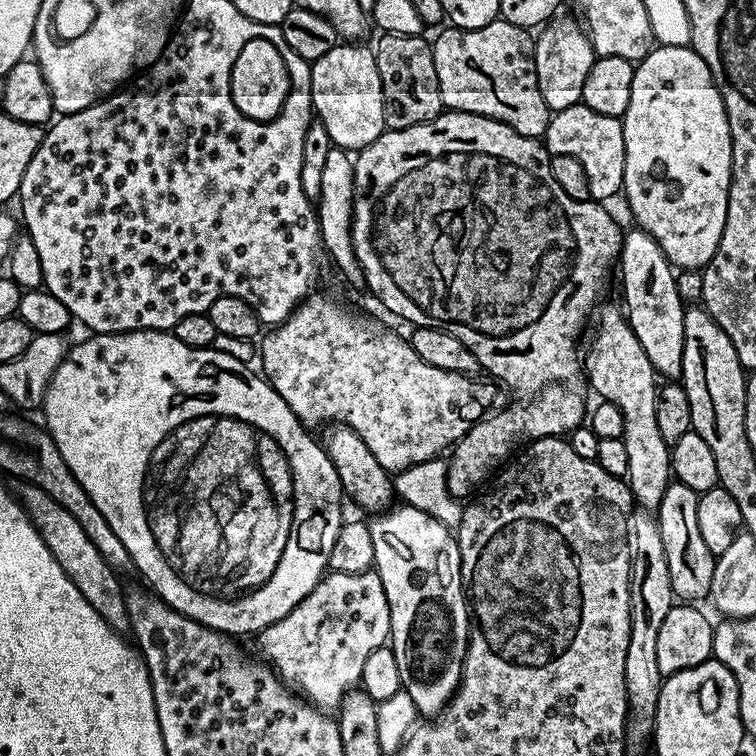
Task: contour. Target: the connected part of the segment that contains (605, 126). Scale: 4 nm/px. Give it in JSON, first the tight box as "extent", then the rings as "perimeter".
{"extent":[542,102,626,202],"perimeter":[[[581,102],[561,112],[552,112],[542,140],[553,157],[569,156],[580,163],[588,183],[587,195],[591,199],[608,202],[611,196],[621,195],[626,170],[626,142],[621,117],[603,116]]]}

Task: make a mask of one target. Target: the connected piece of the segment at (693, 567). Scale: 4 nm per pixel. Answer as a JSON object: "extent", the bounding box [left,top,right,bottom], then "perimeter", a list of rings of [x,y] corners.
{"extent":[658,483,716,602],"perimeter":[[[671,483],[662,494],[658,509],[662,546],[666,546],[666,566],[670,566],[670,586],[673,597],[684,602],[700,602],[712,591],[716,557],[706,546],[698,531],[698,493],[685,484]]]}

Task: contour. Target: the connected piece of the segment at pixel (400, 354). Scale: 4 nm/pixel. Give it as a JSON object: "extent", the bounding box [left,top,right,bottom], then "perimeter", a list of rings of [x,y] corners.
{"extent":[259,295,505,474],"perimeter":[[[309,295],[294,309],[290,318],[275,325],[269,331],[272,333],[259,341],[259,367],[264,379],[305,426],[324,424],[353,428],[380,465],[389,474],[395,474],[415,464],[437,459],[444,447],[445,451],[461,440],[478,421],[493,410],[505,407],[505,393],[499,383],[438,370],[438,366],[422,362],[405,337],[403,340],[398,333],[364,316],[347,312],[338,301],[328,296],[316,295]]]}

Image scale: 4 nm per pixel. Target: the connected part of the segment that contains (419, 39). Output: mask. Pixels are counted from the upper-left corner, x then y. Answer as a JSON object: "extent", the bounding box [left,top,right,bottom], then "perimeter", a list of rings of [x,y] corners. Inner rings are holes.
{"extent":[374,34,445,128],"perimeter":[[[383,34],[374,44],[378,62],[378,78],[382,78],[384,95],[384,127],[405,128],[430,122],[445,111],[438,90],[438,73],[434,71],[432,45],[423,35]]]}

